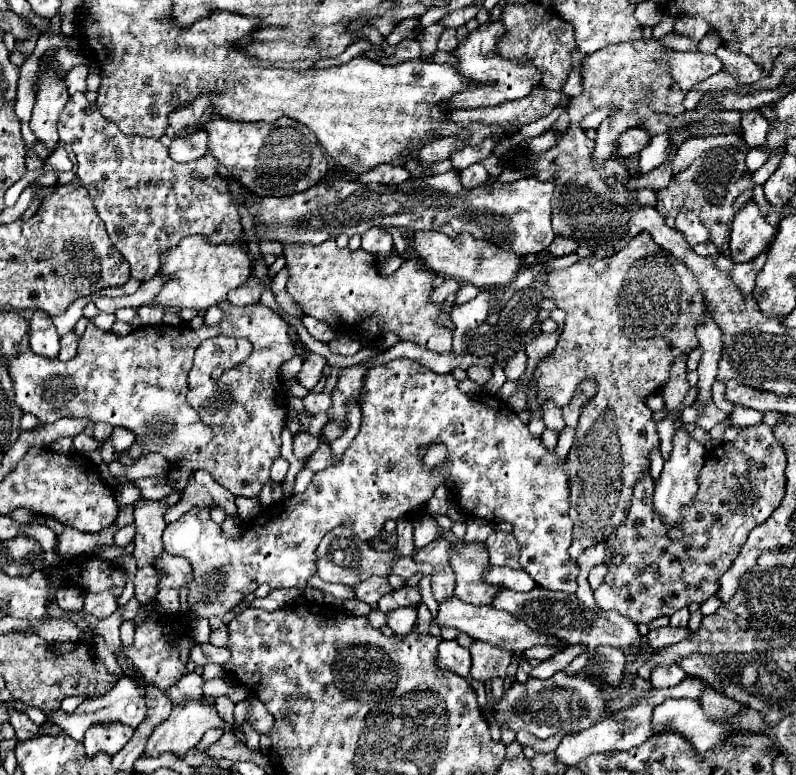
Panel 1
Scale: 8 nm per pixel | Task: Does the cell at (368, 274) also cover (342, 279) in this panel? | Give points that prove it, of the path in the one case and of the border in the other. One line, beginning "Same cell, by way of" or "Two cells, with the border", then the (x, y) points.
Same cell, by way of (356, 282)

